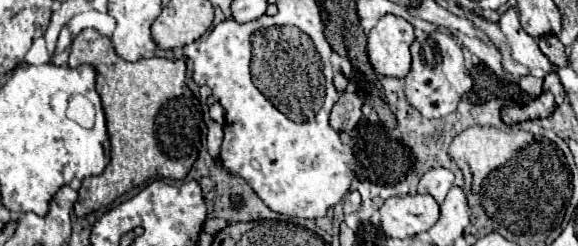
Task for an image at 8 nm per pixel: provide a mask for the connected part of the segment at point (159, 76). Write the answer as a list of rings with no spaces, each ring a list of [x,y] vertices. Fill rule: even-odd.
[[[94,29],[80,31],[72,41],[70,63],[92,63],[96,69],[96,91],[102,99],[108,137],[112,143],[110,163],[100,175],[86,177],[78,191],[74,213],[86,217],[116,197],[154,177],[184,179],[202,147],[202,113],[198,99],[186,87],[186,65],[182,59],[150,57],[136,63],[116,55],[108,37]]]

